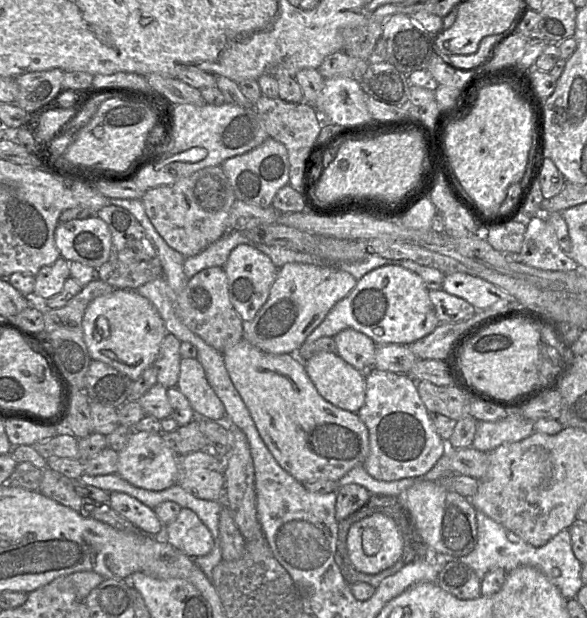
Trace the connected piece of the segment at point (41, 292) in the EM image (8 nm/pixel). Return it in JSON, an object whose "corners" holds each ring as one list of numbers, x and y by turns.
{"corners":[[60,256,55,262,41,267,36,273,33,296,47,300,62,290,69,276,69,262]]}

